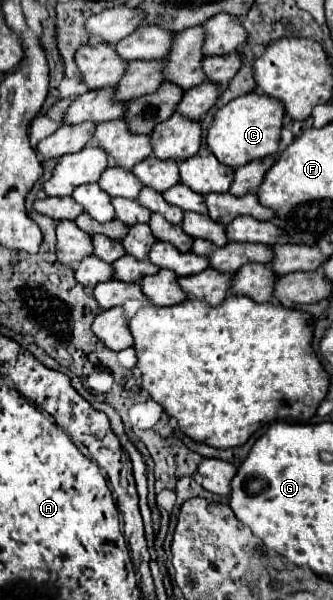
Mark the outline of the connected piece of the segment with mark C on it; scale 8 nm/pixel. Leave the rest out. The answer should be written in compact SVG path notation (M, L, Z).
M248 92L216 110L214 120L206 134L206 144L210 152L218 158L218 162L230 168L238 168L248 164L250 160L278 152L282 120L284 120L284 106L278 104L276 98L258 92Z

